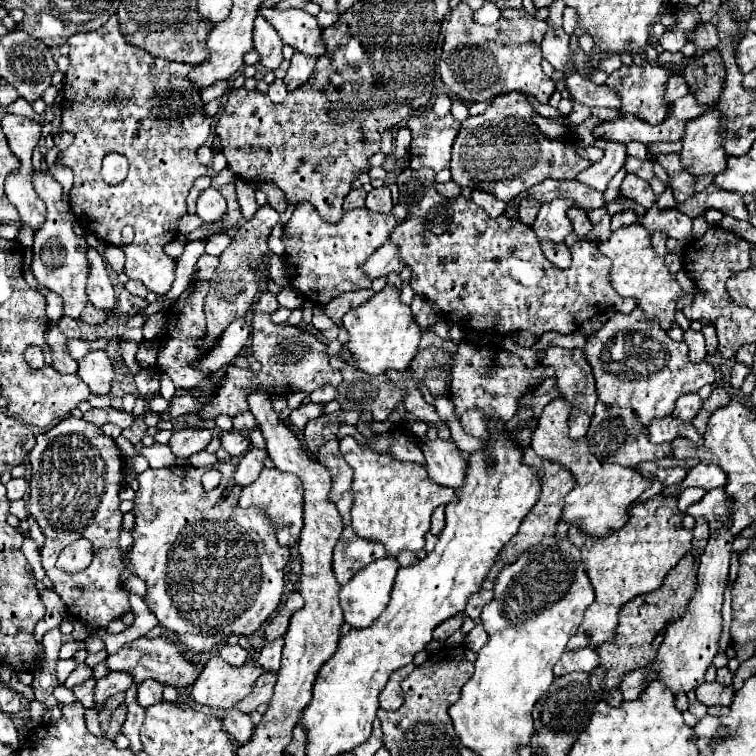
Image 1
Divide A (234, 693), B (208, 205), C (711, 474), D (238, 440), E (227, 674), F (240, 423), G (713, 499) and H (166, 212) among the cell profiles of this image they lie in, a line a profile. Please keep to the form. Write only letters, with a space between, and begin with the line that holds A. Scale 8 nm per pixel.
A E
B
C
D
F
G
H

